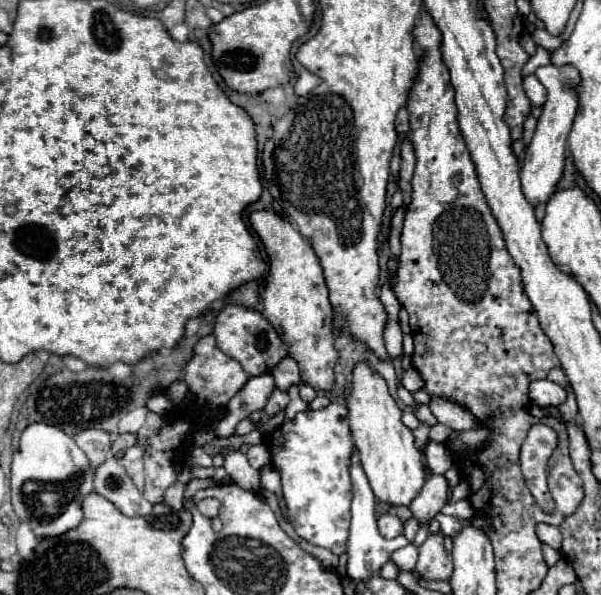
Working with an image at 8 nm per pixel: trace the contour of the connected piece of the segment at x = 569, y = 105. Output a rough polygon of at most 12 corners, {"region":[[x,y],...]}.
{"region":[[574,66],[536,70],[548,90],[522,166],[532,206],[564,172],[578,110]]}

